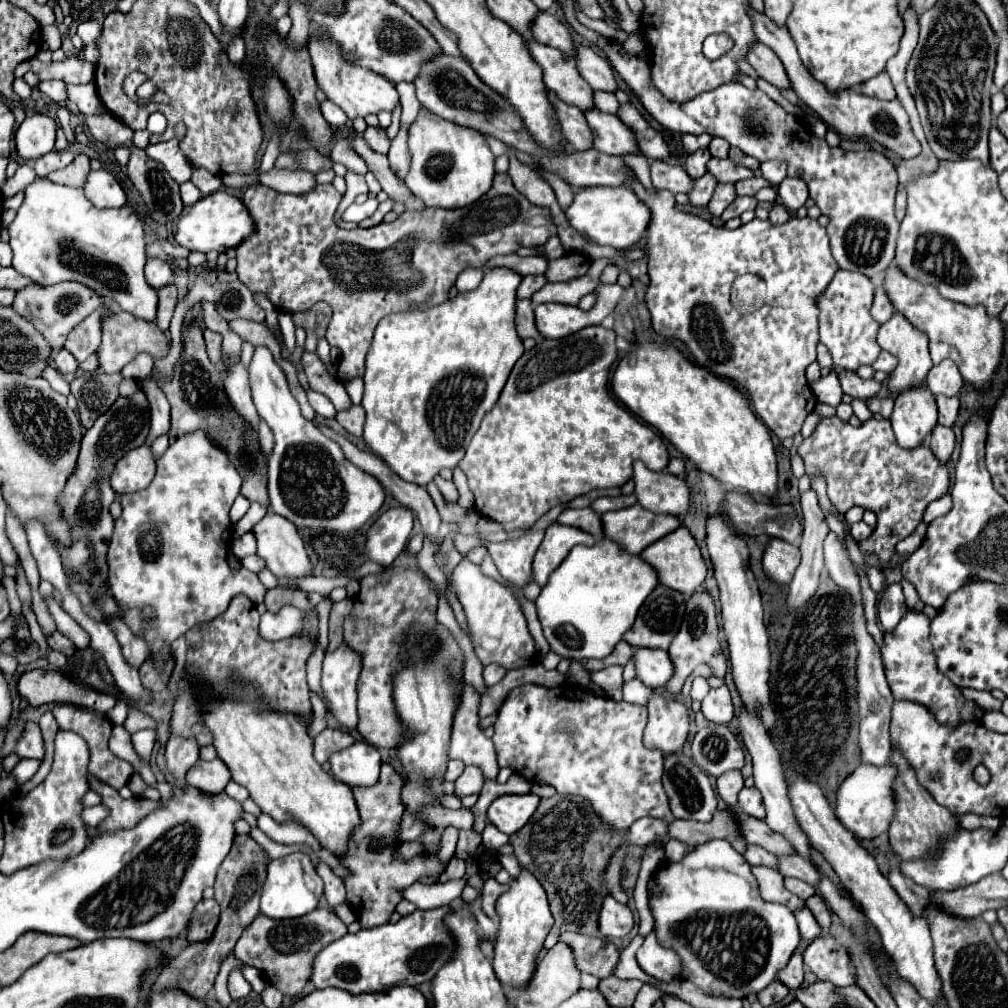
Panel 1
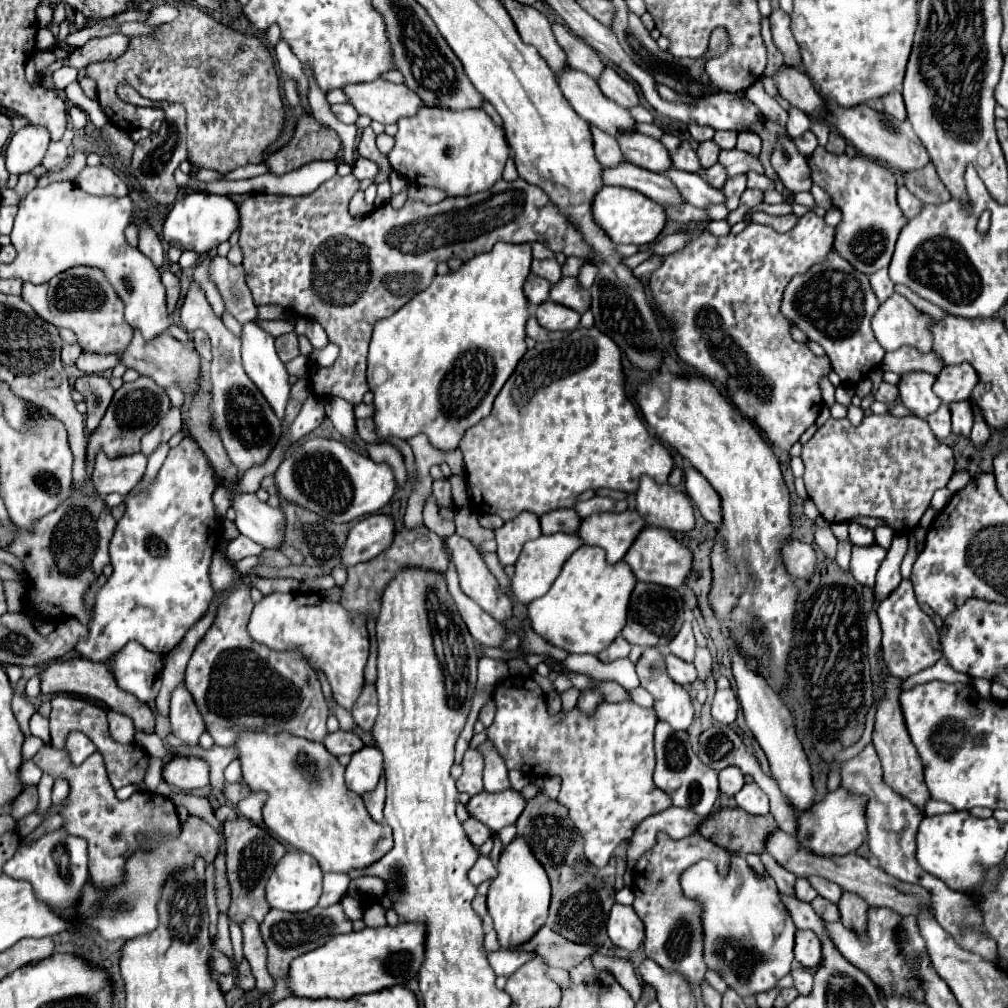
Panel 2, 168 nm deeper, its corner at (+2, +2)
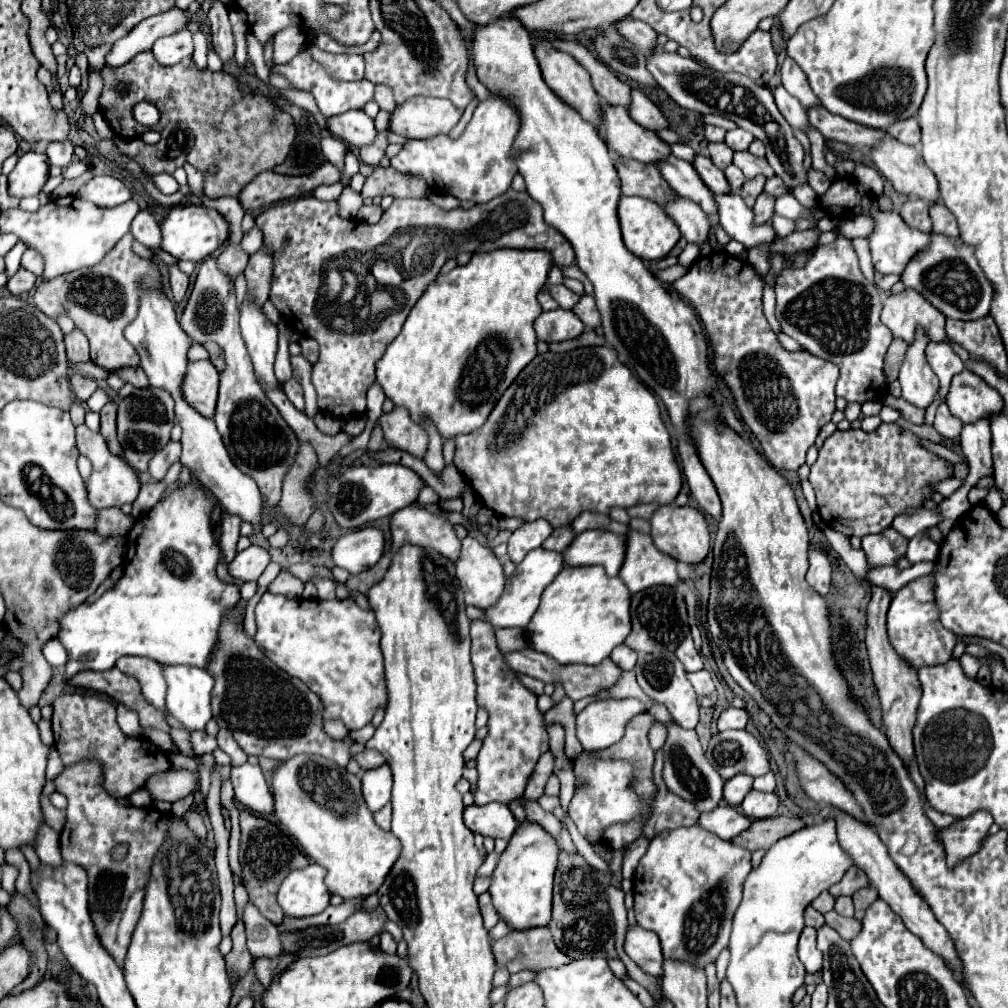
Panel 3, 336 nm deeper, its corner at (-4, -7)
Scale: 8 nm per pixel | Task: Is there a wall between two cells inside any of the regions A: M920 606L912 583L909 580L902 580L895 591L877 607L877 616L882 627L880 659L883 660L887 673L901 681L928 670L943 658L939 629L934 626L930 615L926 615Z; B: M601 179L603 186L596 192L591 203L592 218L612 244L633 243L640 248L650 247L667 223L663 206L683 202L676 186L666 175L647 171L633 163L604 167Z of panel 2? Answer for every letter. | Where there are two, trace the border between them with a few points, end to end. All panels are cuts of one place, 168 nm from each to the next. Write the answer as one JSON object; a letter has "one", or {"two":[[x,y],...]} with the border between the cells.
{"A":"one","B":{"two":[[603,186],[616,185],[632,188],[663,205]]}}

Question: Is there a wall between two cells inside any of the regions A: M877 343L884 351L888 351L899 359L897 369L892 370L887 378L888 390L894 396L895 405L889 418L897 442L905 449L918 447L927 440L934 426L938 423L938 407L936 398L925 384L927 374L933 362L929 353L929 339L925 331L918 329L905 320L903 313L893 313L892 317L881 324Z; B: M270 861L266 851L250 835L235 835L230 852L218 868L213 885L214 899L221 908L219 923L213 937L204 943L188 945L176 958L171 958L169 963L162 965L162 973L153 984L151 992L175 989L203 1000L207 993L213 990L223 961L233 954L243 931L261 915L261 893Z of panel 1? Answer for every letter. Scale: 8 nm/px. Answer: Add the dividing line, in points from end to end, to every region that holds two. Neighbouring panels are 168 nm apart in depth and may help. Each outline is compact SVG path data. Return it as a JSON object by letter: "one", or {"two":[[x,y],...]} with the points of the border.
{"A":{"two":[[924,384],[907,388],[893,395]]},"B":"one"}

